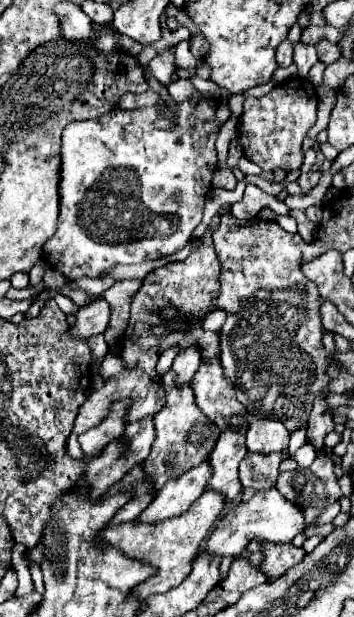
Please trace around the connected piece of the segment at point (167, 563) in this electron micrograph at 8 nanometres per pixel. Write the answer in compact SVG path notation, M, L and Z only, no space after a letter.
M206 490L194 504L192 508L182 514L174 516L168 520L162 520L158 524L142 524L142 522L124 522L124 524L110 524L102 536L98 538L100 544L112 544L120 550L124 550L130 556L140 558L142 562L148 562L158 568L158 574L148 578L144 584L140 584L134 594L138 598L148 598L158 592L168 592L170 588L178 586L190 572L192 572L192 560L198 554L198 548L202 540L208 536L212 524L220 518L222 510L226 504L226 496L218 490Z

